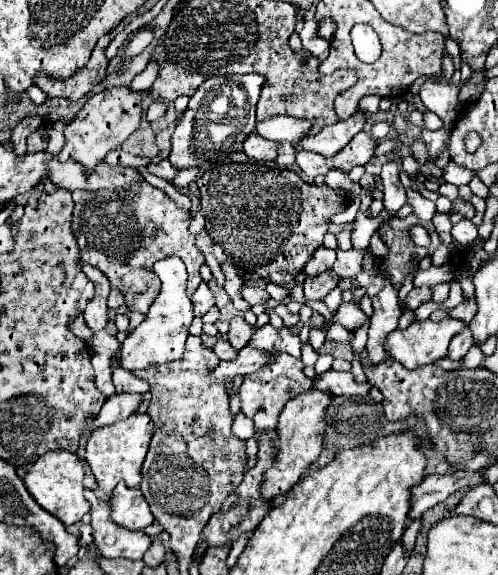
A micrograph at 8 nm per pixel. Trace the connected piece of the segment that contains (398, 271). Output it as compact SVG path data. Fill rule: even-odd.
M411 214L407 218L391 218L385 224L381 224L379 232L381 232L381 236L383 236L387 248L389 248L389 256L383 260L383 264L377 264L377 260L367 250L365 260L363 260L363 270L373 270L373 272L387 274L393 280L393 286L399 286L399 288L401 288L407 272L415 270L415 264L419 260L423 260L427 254L433 254L439 246L439 238L437 238L433 222L423 222L415 214ZM415 224L423 226L429 232L431 246L419 248L417 244L411 242L409 230ZM413 256L415 256L415 262L413 262Z

